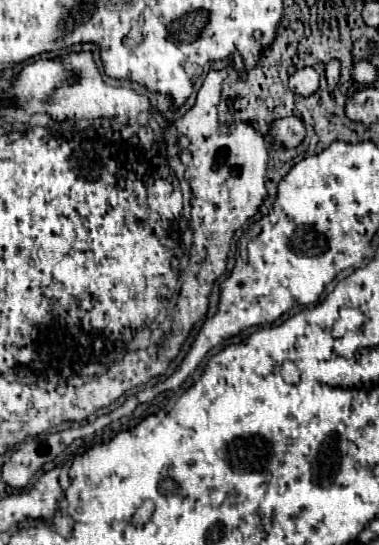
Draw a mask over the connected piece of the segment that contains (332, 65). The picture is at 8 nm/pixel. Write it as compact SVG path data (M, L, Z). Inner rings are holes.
M337 59L329 61L329 65L327 65L327 69L325 69L325 75L327 75L329 87L335 87L337 81L339 81L339 61L337 61Z

